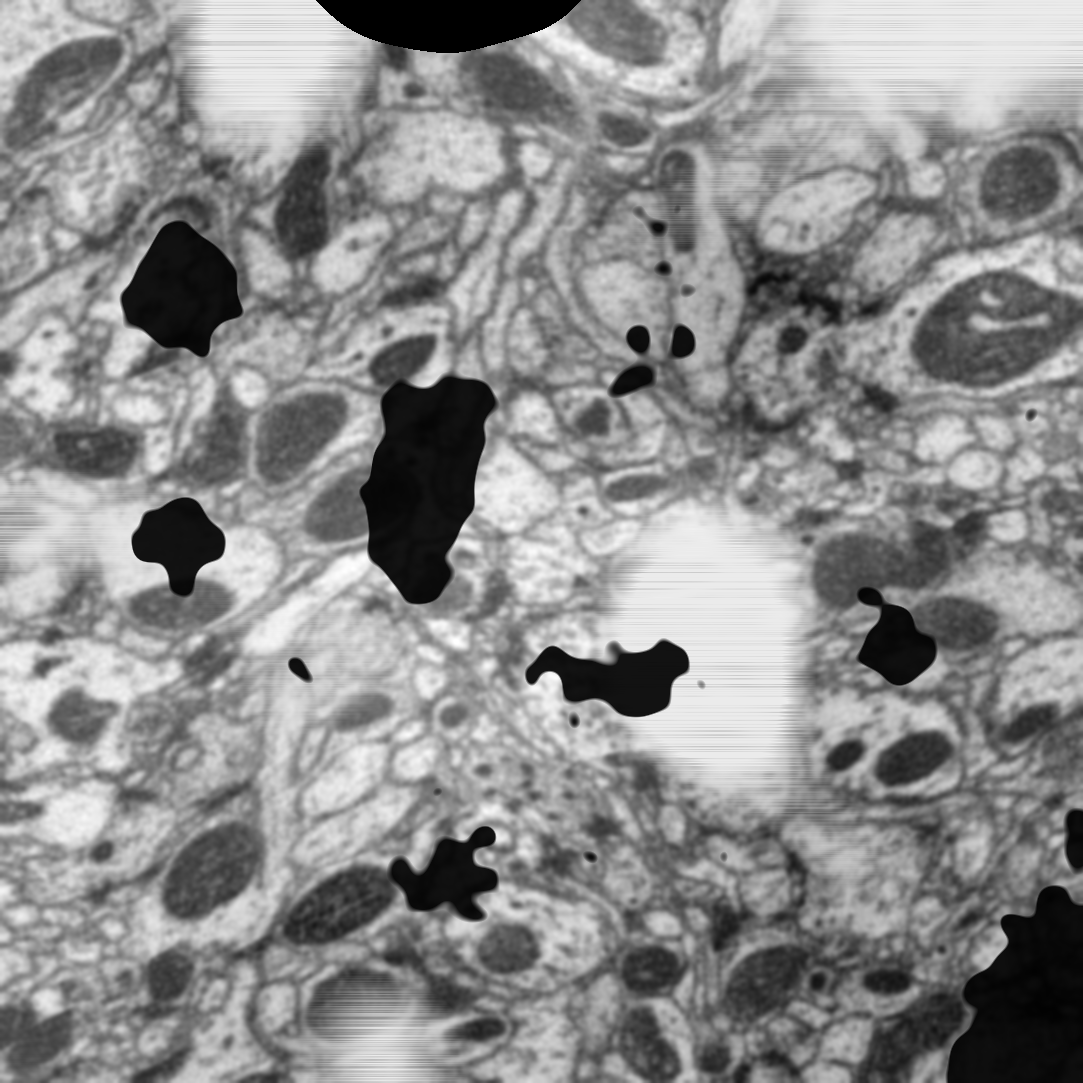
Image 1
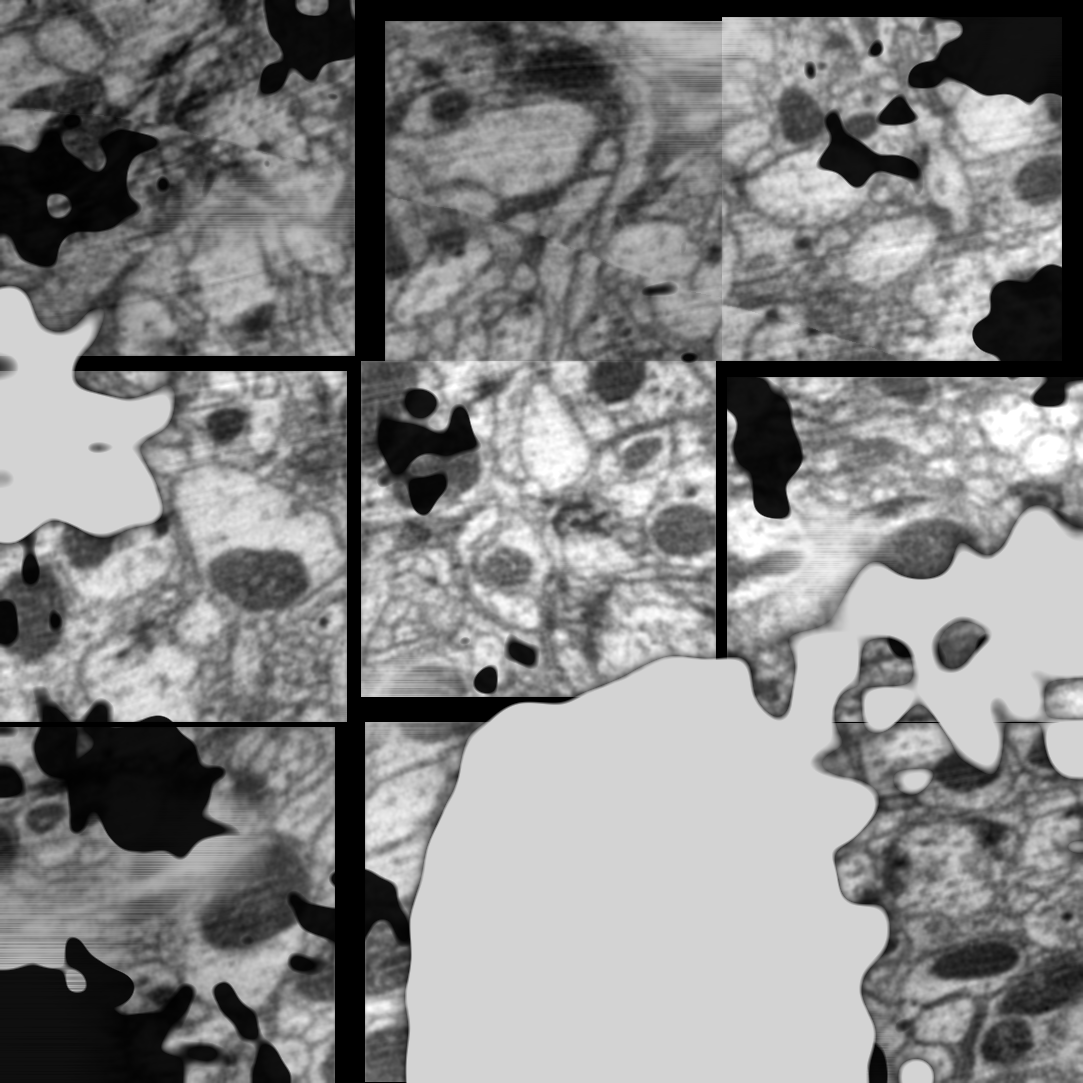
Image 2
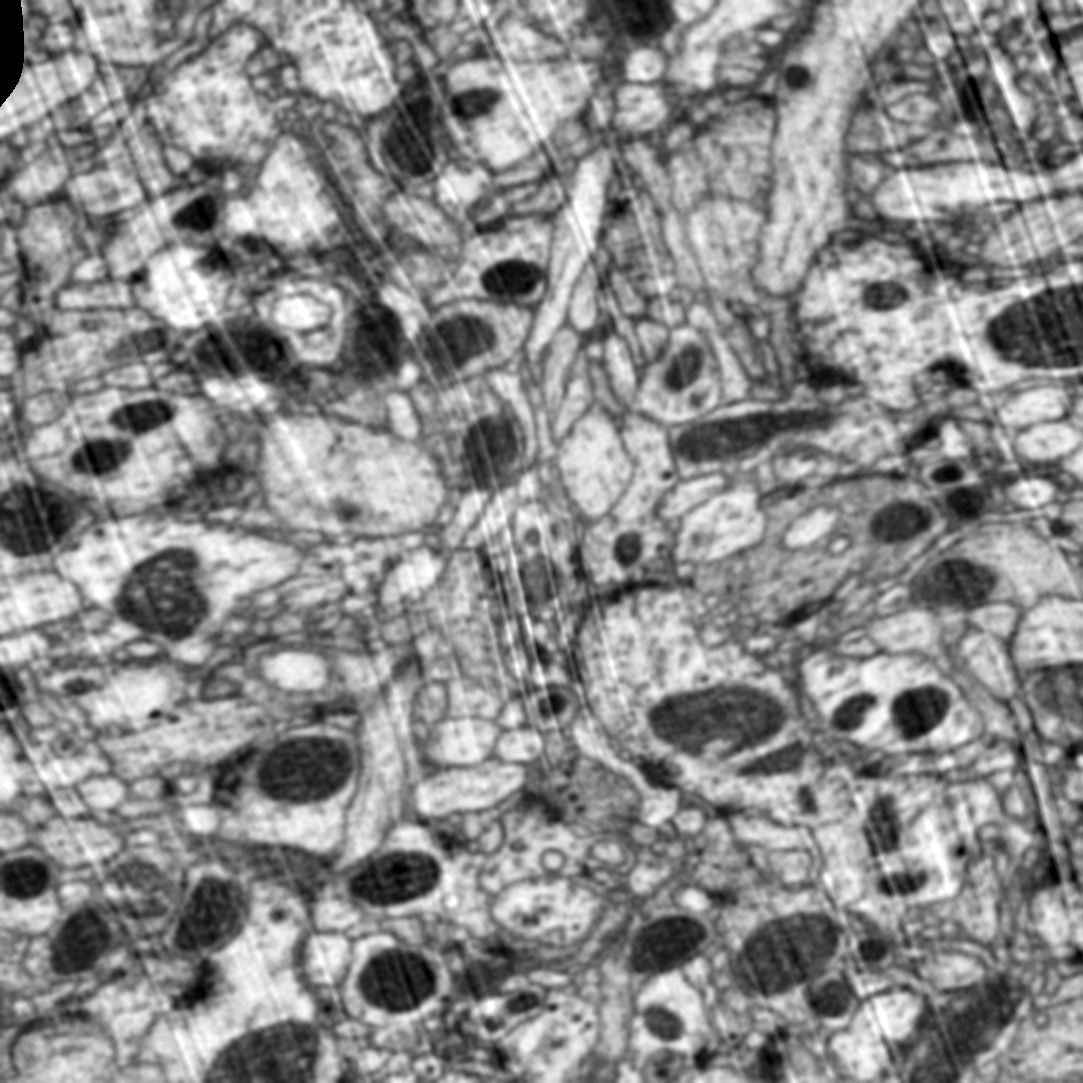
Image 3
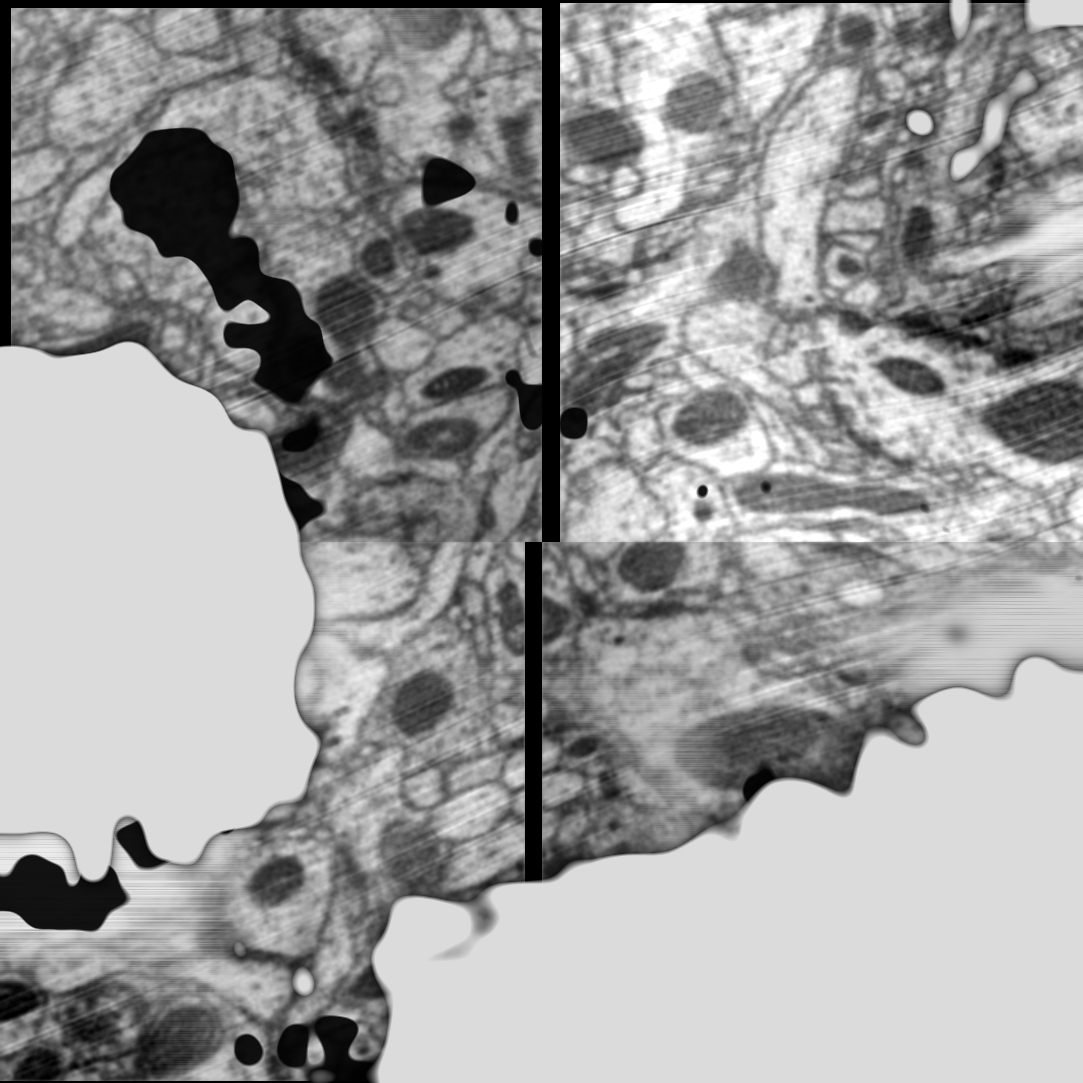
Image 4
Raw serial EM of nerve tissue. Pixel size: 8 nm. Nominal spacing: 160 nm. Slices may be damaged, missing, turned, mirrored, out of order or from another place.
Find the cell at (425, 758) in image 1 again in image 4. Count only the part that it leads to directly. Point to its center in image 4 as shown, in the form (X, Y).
(554, 791)

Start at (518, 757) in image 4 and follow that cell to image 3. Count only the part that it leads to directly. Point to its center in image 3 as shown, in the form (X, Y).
(513, 714)

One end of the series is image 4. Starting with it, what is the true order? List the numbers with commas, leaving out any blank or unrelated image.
4, 3, 1, 2

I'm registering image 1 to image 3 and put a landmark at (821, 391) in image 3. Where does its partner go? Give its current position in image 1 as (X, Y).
(764, 438)

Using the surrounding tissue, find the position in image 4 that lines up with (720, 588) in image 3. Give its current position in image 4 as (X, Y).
(778, 624)

